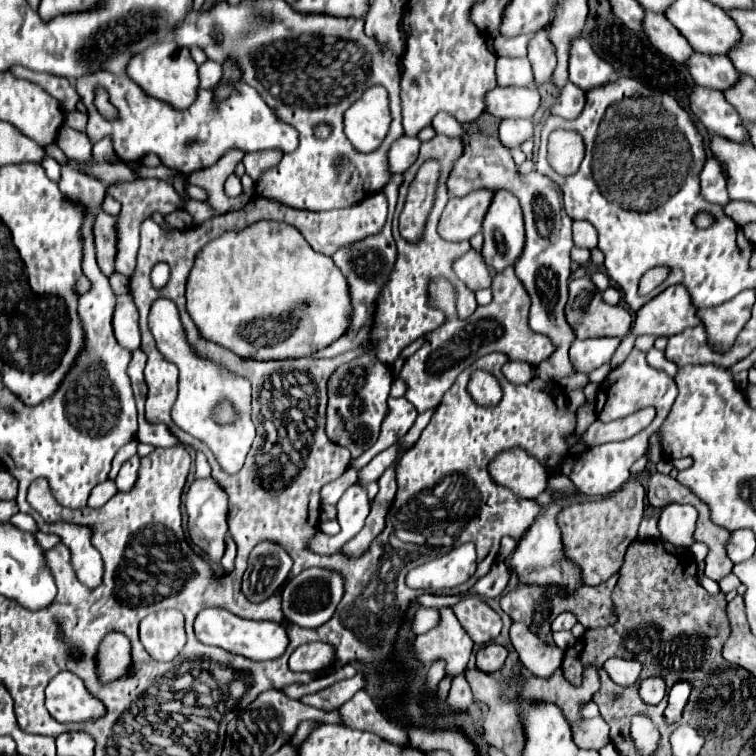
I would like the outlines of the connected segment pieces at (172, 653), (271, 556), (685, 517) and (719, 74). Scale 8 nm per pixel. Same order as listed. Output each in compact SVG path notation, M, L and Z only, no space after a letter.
M158 611L140 621L140 641L158 661L172 661L186 645L184 615L180 611Z
M260 541L248 557L242 593L254 603L264 601L282 587L282 583L288 579L290 567L292 559L282 545L276 545L272 541Z
M672 503L662 509L658 529L664 541L672 545L692 547L694 541L694 529L696 529L698 511L692 505L680 505Z
M694 53L688 59L688 71L694 77L696 85L708 87L708 89L718 89L718 91L730 89L740 79L740 73L736 71L736 67L732 65L732 61L726 55L710 57L710 55Z

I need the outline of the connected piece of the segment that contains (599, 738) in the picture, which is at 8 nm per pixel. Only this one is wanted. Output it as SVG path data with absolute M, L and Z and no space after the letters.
M596 717L596 719L586 719L586 721L580 721L576 723L574 727L574 743L582 749L602 749L604 745L610 743L610 737L608 737L610 729L608 729L608 723L602 719L602 717Z

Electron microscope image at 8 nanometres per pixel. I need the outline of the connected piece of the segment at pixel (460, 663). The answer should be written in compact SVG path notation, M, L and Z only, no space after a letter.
M446 607L440 609L440 613L442 613L440 625L424 635L418 635L416 645L413 645L413 652L415 658L424 665L427 665L427 660L446 659L448 661L446 673L456 677L466 669L474 643L468 637L468 633L464 633L452 609Z

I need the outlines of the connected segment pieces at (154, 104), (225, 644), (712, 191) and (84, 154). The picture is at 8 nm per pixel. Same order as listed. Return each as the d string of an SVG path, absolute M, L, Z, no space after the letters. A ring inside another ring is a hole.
M96 71L80 77L76 81L76 89L90 115L86 129L90 141L96 143L110 135L114 141L114 153L122 161L136 161L148 153L156 153L162 165L188 175L196 169L214 165L228 149L240 149L244 153L280 149L282 153L292 153L298 145L296 129L280 121L248 83L240 83L236 93L218 105L214 103L212 89L200 89L198 99L184 111L176 111L168 103L148 97L126 73L112 75L108 71ZM98 87L108 91L110 103L118 109L118 117L114 121L104 119L94 105L94 93Z
M208 607L198 613L196 623L194 623L194 631L196 631L196 637L204 645L222 647L230 653L238 653L238 655L244 655L254 661L276 659L284 653L284 649L288 645L288 637L286 637L286 631L282 625L272 623L272 621L270 623L250 623L250 621L236 617L228 609L216 609L216 607Z
M712 155L702 173L700 173L700 183L702 183L702 195L706 201L710 203L718 203L718 205L726 205L728 199L728 191L726 191L726 177L722 171L722 165L716 161L716 157Z
M64 125L58 133L58 147L70 157L79 163L90 164L93 161L92 143L88 141L86 133L78 133Z

